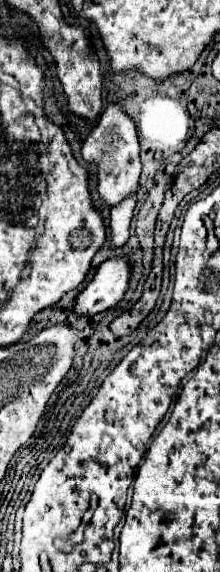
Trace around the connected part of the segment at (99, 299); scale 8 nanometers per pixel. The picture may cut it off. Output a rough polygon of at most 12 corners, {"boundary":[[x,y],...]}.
{"boundary":[[118,255],[98,267],[76,297],[76,313],[116,307],[130,287],[132,265]]}

